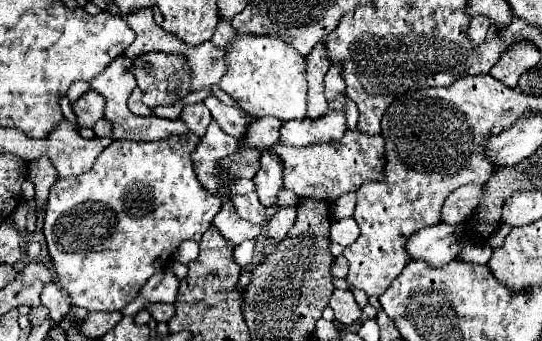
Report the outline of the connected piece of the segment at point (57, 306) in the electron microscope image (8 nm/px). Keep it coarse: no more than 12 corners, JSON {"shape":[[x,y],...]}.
{"shape":[[47,284],[41,304],[53,322],[66,315],[71,305],[57,284]]}

